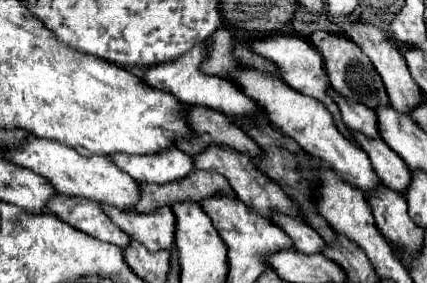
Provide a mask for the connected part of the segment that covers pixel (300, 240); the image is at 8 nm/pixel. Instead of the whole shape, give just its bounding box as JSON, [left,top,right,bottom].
[272,216,326,254]

